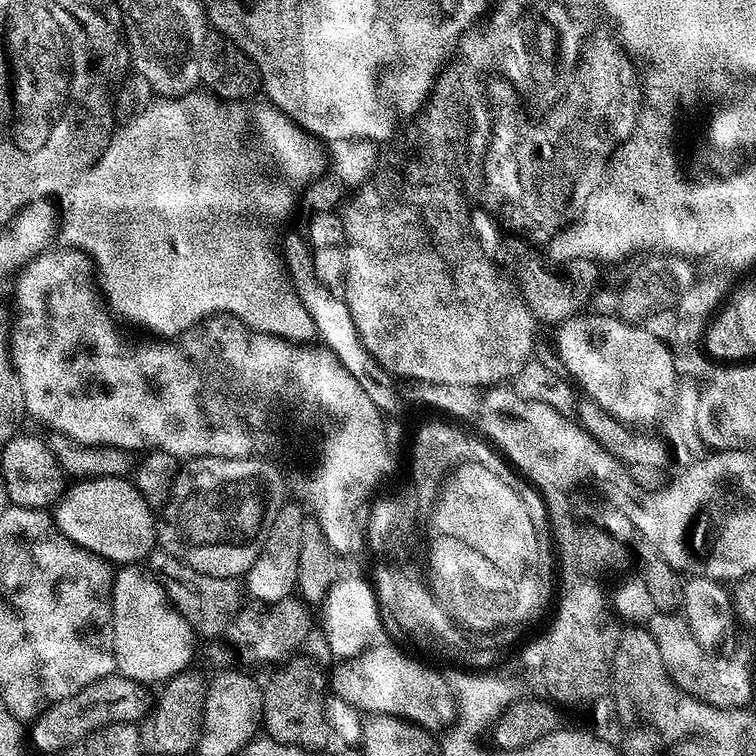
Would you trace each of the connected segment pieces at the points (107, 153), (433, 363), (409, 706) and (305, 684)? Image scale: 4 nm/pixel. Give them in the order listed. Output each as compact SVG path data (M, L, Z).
M197 90L188 92L185 96L157 99L148 107L146 114L134 118L132 124L117 127L108 140L104 152L98 158L98 162L94 162L94 166L90 166L90 170L86 170L86 174L82 174L82 178L78 178L78 182L74 182L74 186L68 189L66 193L68 205L62 208L62 215L58 220L59 239L64 239L61 241L67 247L83 252L92 261L95 275L98 277L99 291L102 293L111 315L116 318L121 316L122 319L129 320L130 323L137 324L138 327L145 328L148 332L153 332L151 334L153 337L171 338L178 336L186 329L193 328L201 320L223 314L232 316L235 320L240 320L253 332L265 332L271 336L282 336L286 340L297 342L315 341L317 335L314 322L310 318L310 314L306 314L298 294L293 290L292 281L289 280L284 266L281 249L278 247L277 241L276 244L272 241L272 236L268 233L267 226L260 221L260 216L288 216L291 214L292 207L298 204L298 197L303 193L306 185L311 180L317 180L319 176L325 175L325 145L316 137L311 136L310 133L304 131L299 124L288 119L287 116L275 110L268 110L268 113L264 116L264 134L268 137L269 150L276 152L276 176L264 180L258 174L251 175L251 172L257 170L258 164L255 158L252 157L251 149L246 144L241 148L224 148L224 152L230 150L228 152L230 158L220 158L220 138L216 138L216 144L214 144L216 164L212 164L212 148L208 148L208 144L212 144L214 140L200 136L200 118L198 118L202 114L202 110L206 110L206 97L208 95L207 91Z
M440 94L433 95L428 103L424 105L422 111L415 117L414 125L416 124L416 137L408 144L408 152L404 152L401 156L396 156L389 162L385 168L378 167L371 173L370 179L361 184L358 191L355 193L356 200L349 199L343 205L342 215L344 217L344 242L342 251L344 254L344 282L342 285L342 299L346 302L346 306L350 310L350 318L354 318L354 330L358 330L358 339L362 342L362 346L369 354L375 358L376 362L393 377L401 376L404 382L411 382L413 380L421 380L427 384L445 383L447 385L470 386L471 388L479 389L483 386L500 386L505 382L511 381L513 378L519 376L524 368L530 364L533 359L532 351L536 348L536 328L538 328L538 321L530 313L521 308L519 300L512 297L512 293L508 292L508 288L503 288L503 282L495 271L493 266L485 260L480 248L476 248L476 240L472 240L472 232L468 232L468 208L464 208L464 197L470 194L470 187L468 187L468 180L472 180L481 175L481 165L484 163L484 157L480 154L480 140L486 140L486 130L480 132L480 136L468 136L468 148L476 148L476 152L464 152L464 140L460 140L460 132L456 132L456 124L452 124L453 116L448 116L448 100L443 100Z
M379 644L357 656L341 659L332 672L331 691L364 714L402 716L420 728L447 729L458 715L458 696L453 685L451 688L442 673L419 664L402 649L392 644Z
M289 659L287 663L280 666L285 666L285 668L277 667L275 669L277 672L273 674L268 688L266 684L263 689L264 715L262 717L262 728L267 735L278 742L315 750L315 748L323 746L324 736L329 735L328 724L324 721L326 684L325 681L324 684L320 681L320 672L315 668L317 667L316 664L307 659L301 659Z

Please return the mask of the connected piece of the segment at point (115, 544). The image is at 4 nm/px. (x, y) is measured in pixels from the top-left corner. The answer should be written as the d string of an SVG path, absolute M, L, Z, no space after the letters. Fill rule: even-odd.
M124 476L80 478L63 493L54 505L54 527L60 535L87 552L101 556L116 566L132 566L143 561L154 548L154 512L142 499L135 483Z

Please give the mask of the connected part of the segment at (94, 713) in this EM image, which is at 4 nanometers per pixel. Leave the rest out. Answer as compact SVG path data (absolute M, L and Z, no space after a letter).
M119 674L98 678L98 682L90 682L78 690L78 694L49 704L44 712L31 721L32 744L40 752L60 752L71 744L79 745L85 736L107 724L140 722L144 715L144 719L149 715L154 704L148 692L145 685Z

